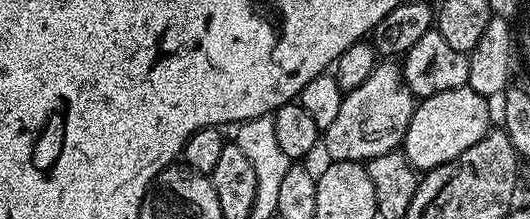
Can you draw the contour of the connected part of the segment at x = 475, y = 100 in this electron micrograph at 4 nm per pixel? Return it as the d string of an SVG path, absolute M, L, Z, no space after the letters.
M468 86L424 97L414 107L413 118L405 129L403 151L406 158L418 170L438 168L440 164L454 160L491 131L489 104L486 97L472 92Z

